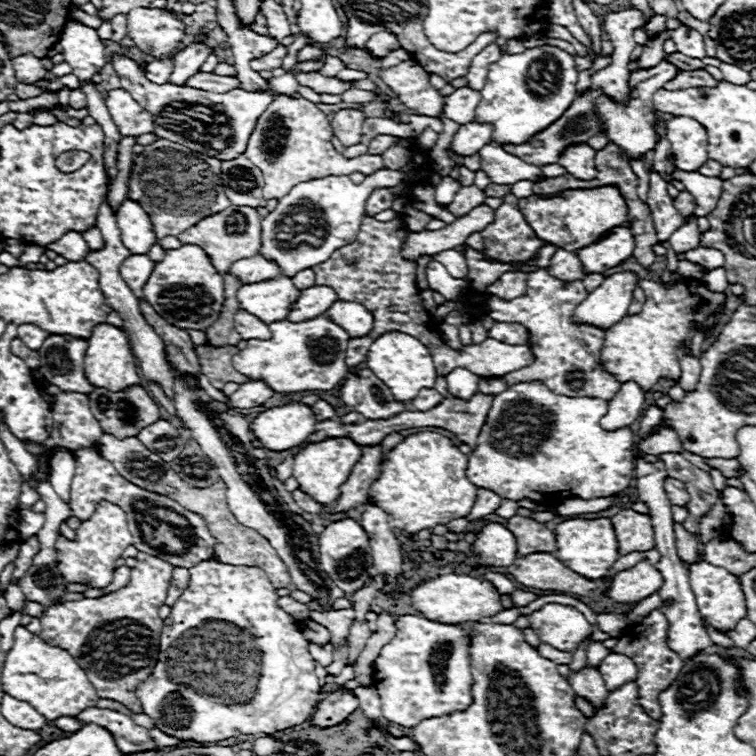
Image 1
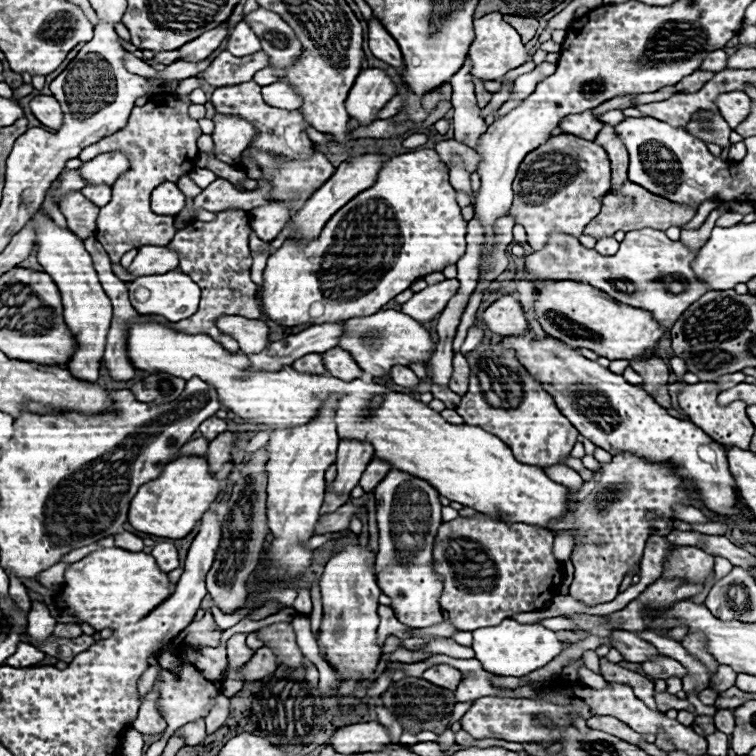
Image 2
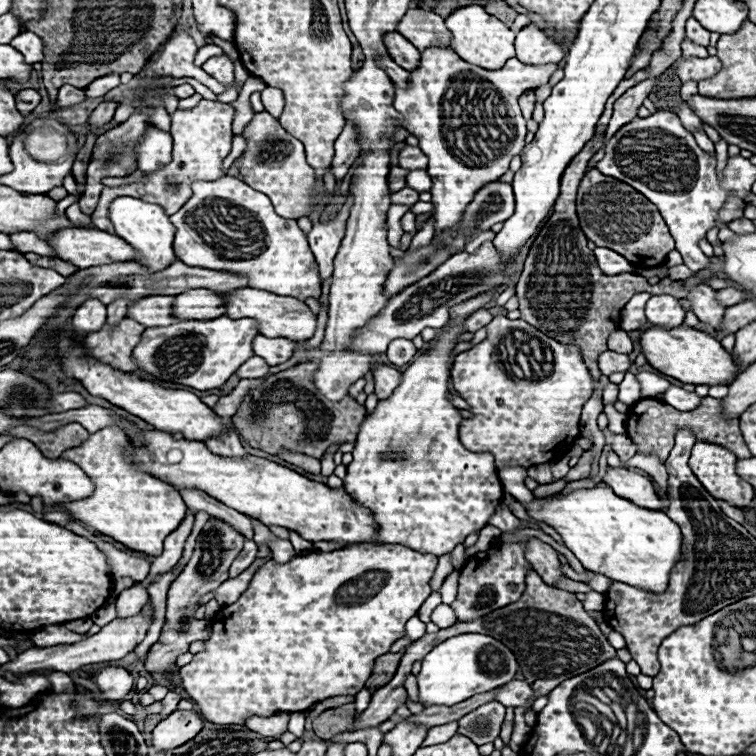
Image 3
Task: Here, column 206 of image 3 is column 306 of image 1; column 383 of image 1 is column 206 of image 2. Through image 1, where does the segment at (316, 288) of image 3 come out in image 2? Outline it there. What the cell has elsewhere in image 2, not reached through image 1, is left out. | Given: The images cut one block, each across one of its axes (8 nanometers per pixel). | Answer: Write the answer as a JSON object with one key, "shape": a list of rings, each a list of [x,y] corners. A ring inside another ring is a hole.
{"shape":[[[194,168],[190,172],[190,178],[200,186],[200,188],[208,187],[214,180],[217,179],[217,176],[211,170],[204,170],[204,168]]]}

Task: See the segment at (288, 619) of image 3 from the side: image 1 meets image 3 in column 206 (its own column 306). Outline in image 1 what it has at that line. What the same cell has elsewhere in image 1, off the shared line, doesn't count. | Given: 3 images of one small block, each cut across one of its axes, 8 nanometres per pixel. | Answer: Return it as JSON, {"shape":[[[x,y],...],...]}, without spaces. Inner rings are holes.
{"shape":[[[206,560],[206,562],[200,562],[194,568],[190,568],[188,588],[182,592],[182,596],[172,606],[170,618],[164,620],[164,630],[160,634],[158,666],[154,668],[154,674],[150,674],[150,678],[146,682],[142,682],[142,686],[138,686],[138,690],[136,690],[138,700],[142,702],[144,714],[154,718],[158,730],[162,730],[170,736],[176,736],[180,740],[220,742],[226,738],[236,738],[236,730],[240,734],[274,734],[278,730],[298,726],[312,716],[316,704],[322,700],[322,692],[318,688],[318,676],[314,674],[316,662],[308,650],[310,642],[304,638],[300,622],[278,606],[278,598],[280,596],[276,594],[276,588],[270,584],[268,576],[256,566],[230,566],[230,564],[224,564],[218,560]]]}

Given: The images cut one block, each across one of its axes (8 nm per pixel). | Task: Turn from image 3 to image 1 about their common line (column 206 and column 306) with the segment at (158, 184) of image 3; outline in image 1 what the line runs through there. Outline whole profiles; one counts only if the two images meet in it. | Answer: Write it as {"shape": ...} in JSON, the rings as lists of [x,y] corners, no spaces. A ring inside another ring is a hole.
{"shape":[[[278,96],[258,118],[258,126],[248,140],[248,148],[244,152],[264,174],[264,198],[282,198],[286,196],[292,186],[304,180],[322,178],[328,174],[352,174],[354,172],[354,158],[346,160],[340,156],[330,138],[328,130],[332,130],[330,120],[324,112],[316,108],[316,104],[304,98],[282,98]]]}

